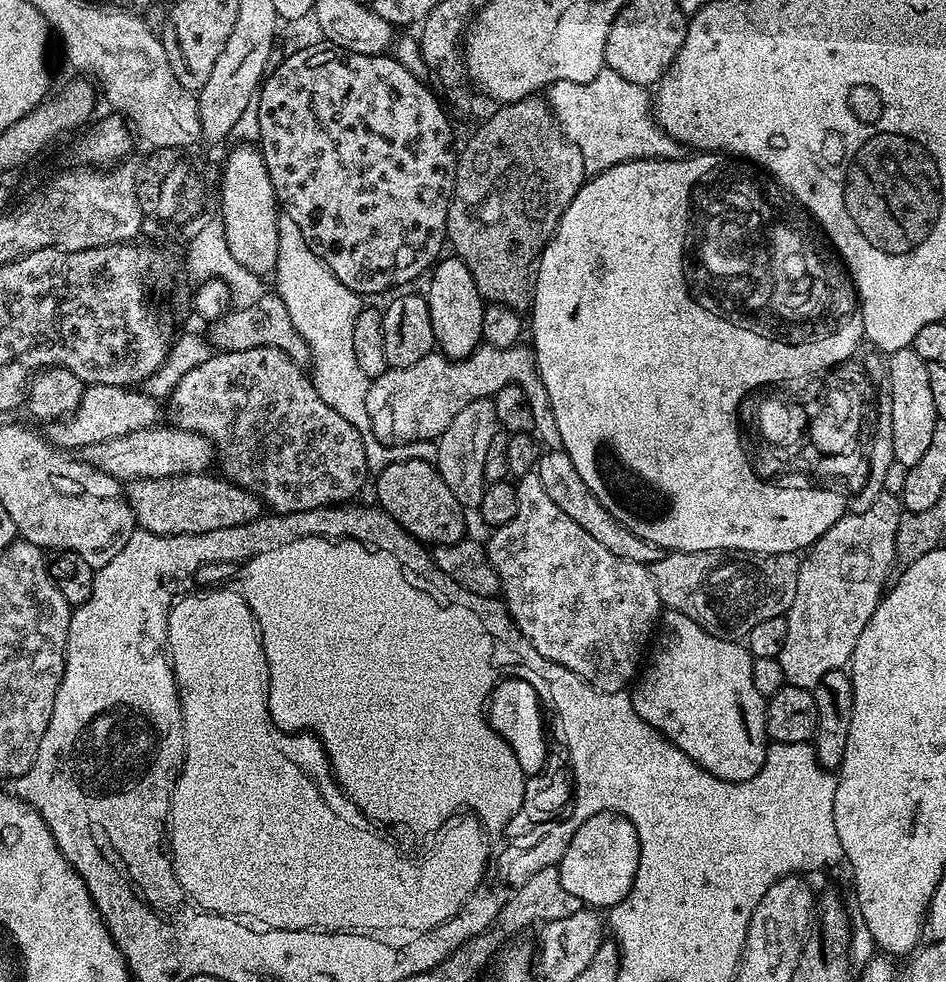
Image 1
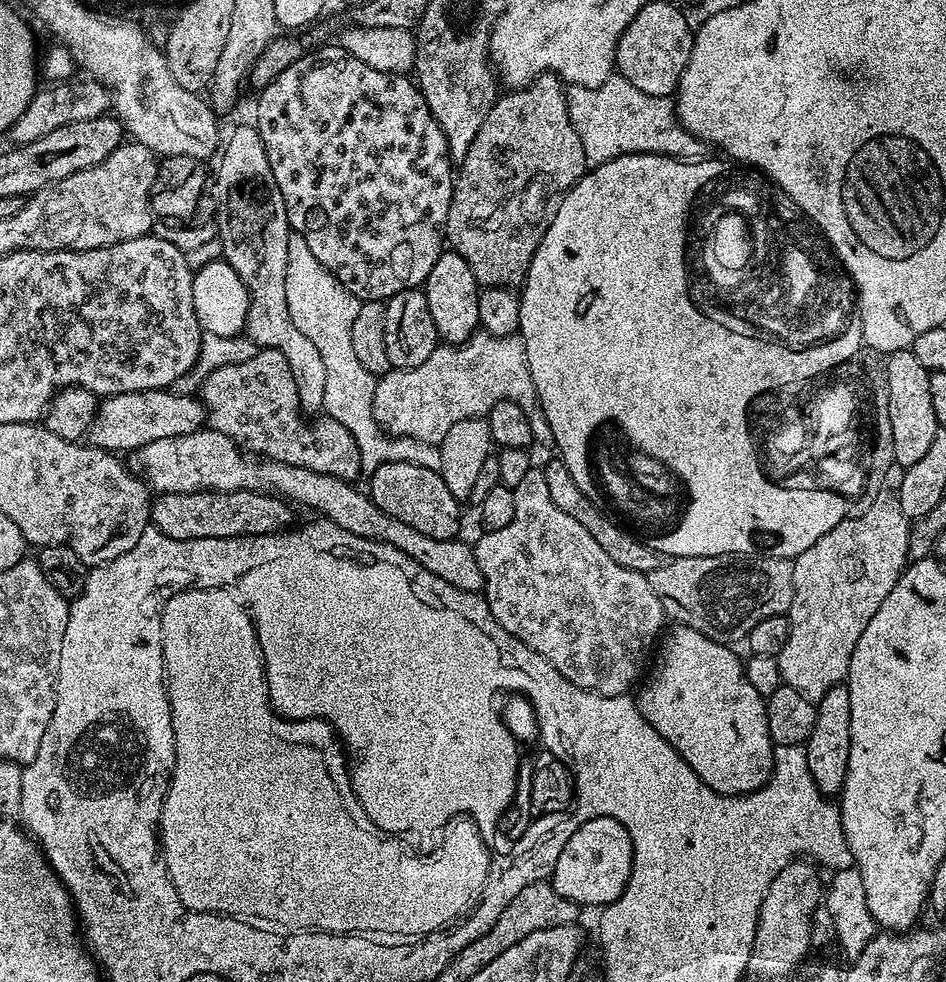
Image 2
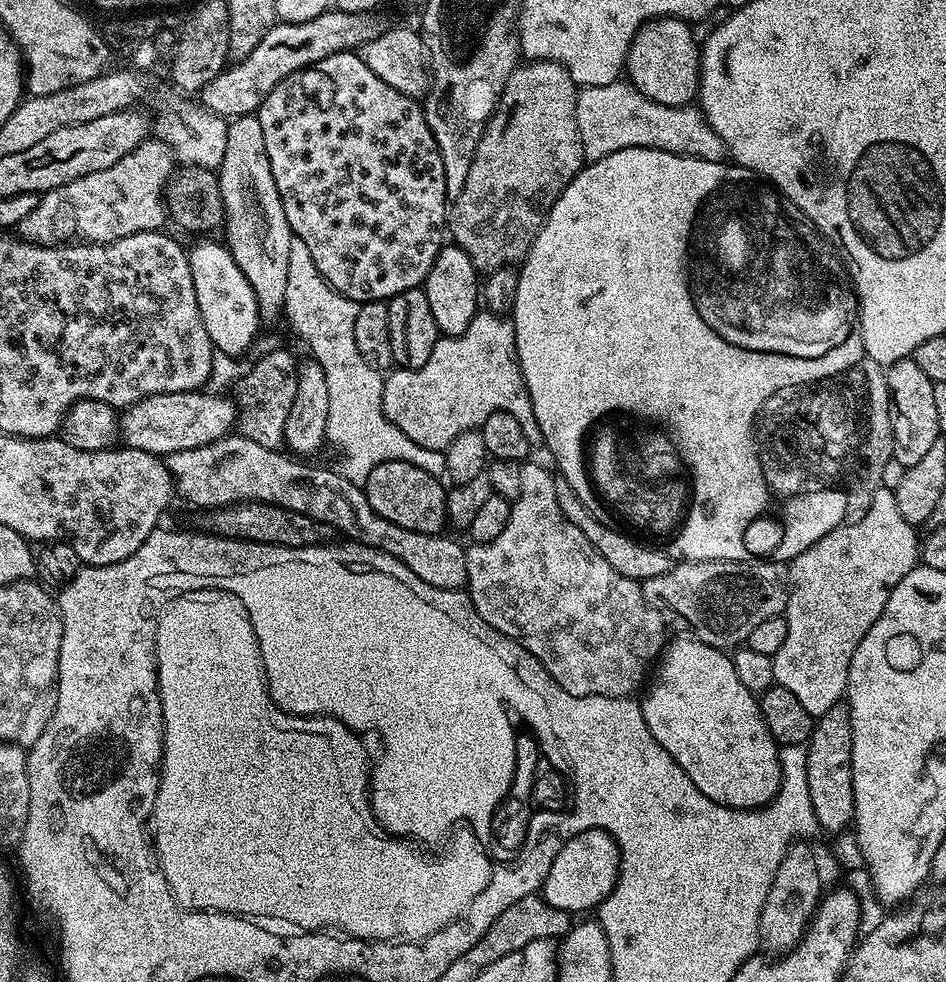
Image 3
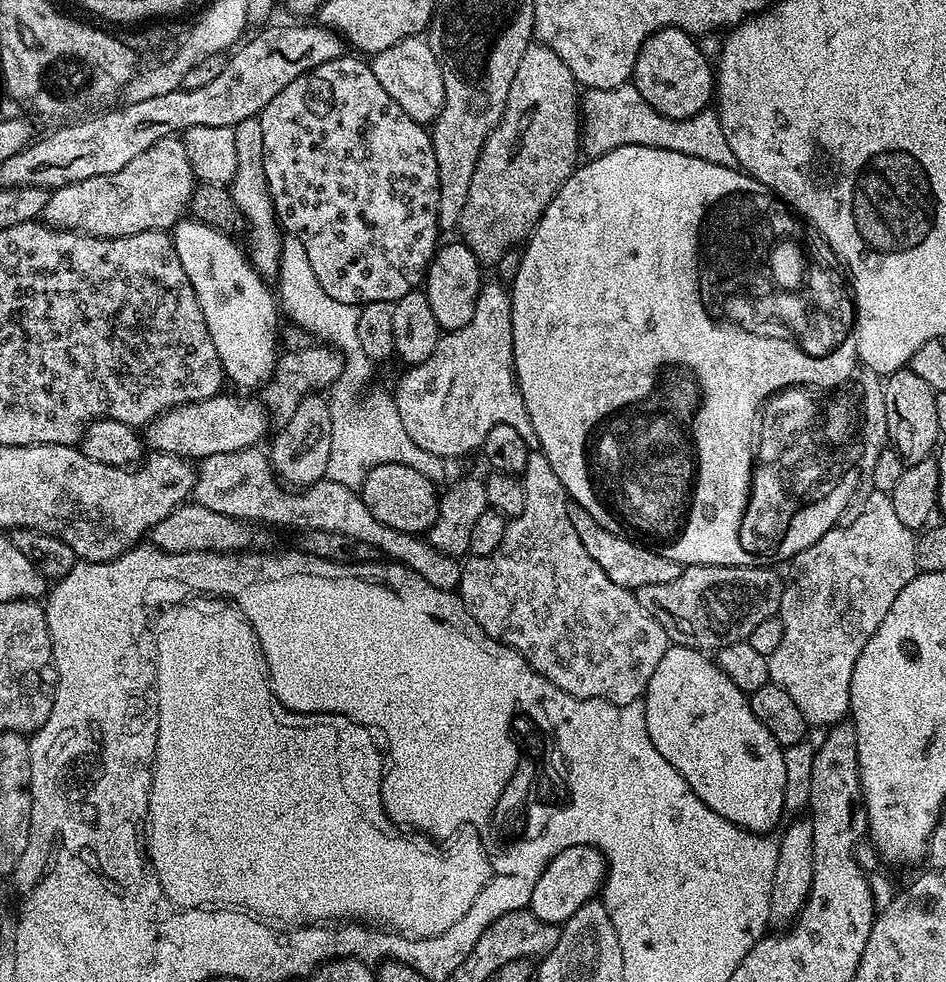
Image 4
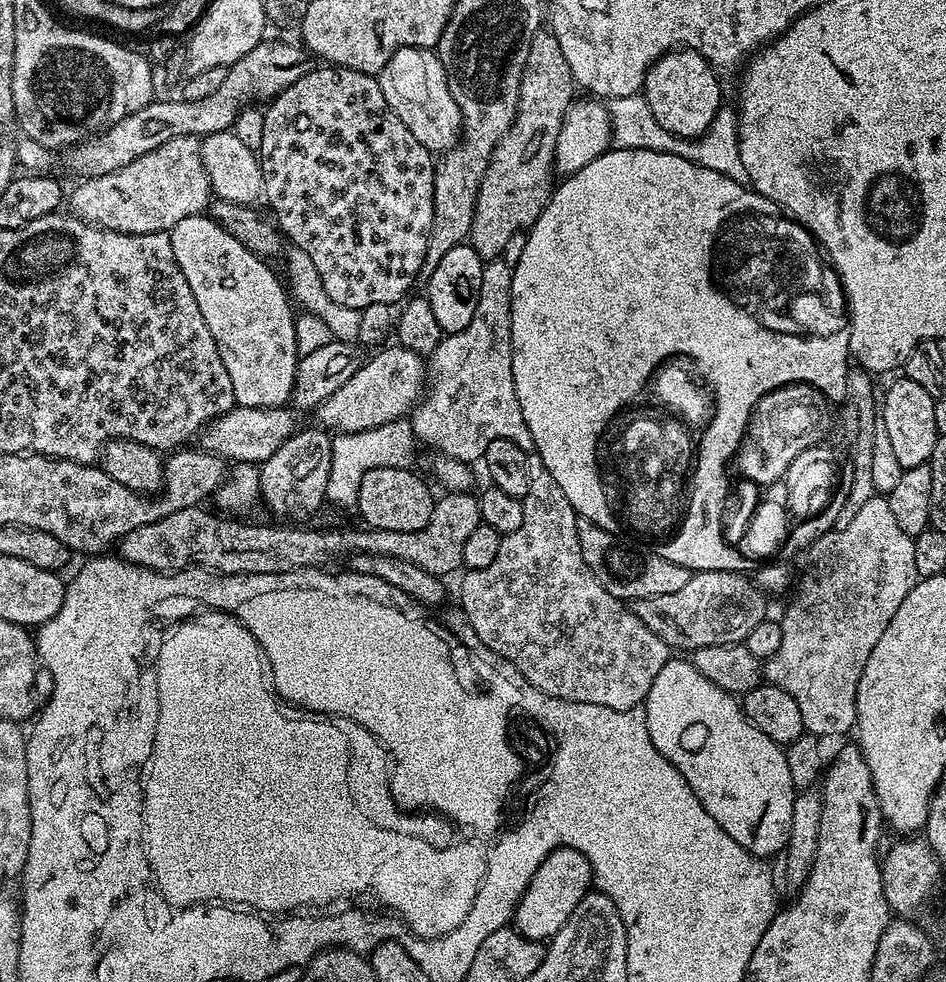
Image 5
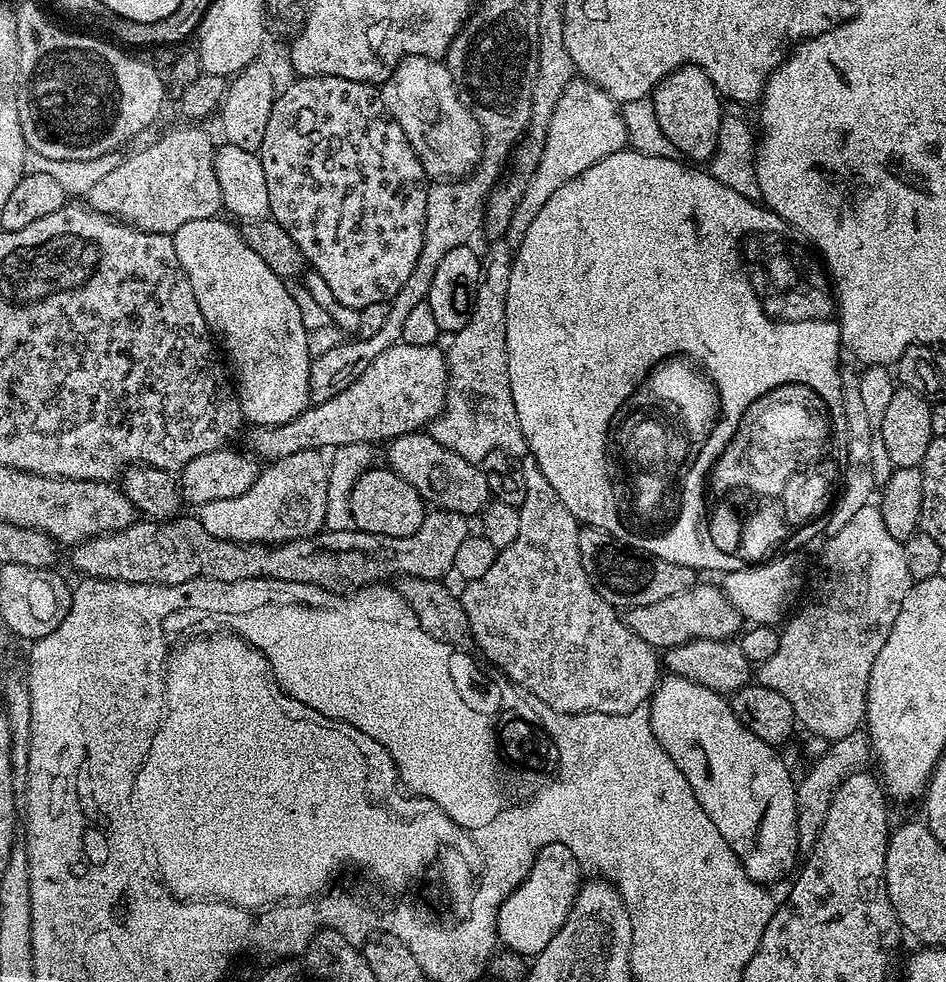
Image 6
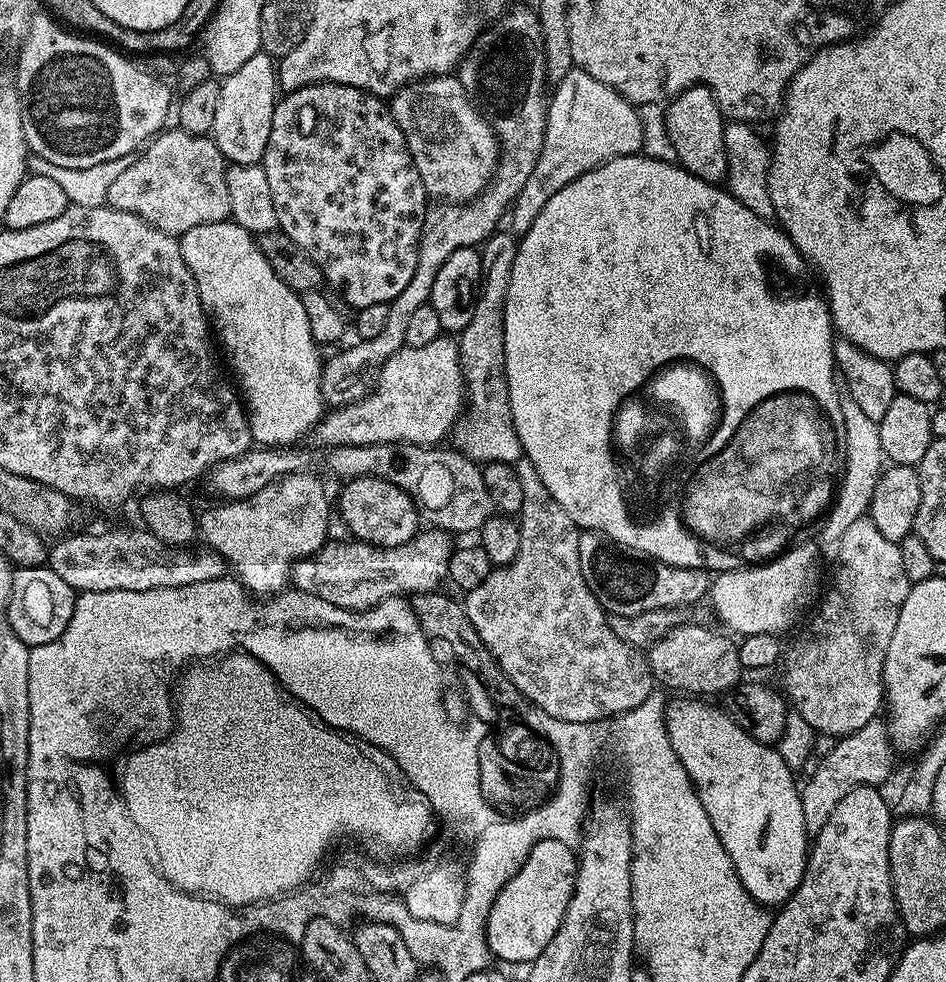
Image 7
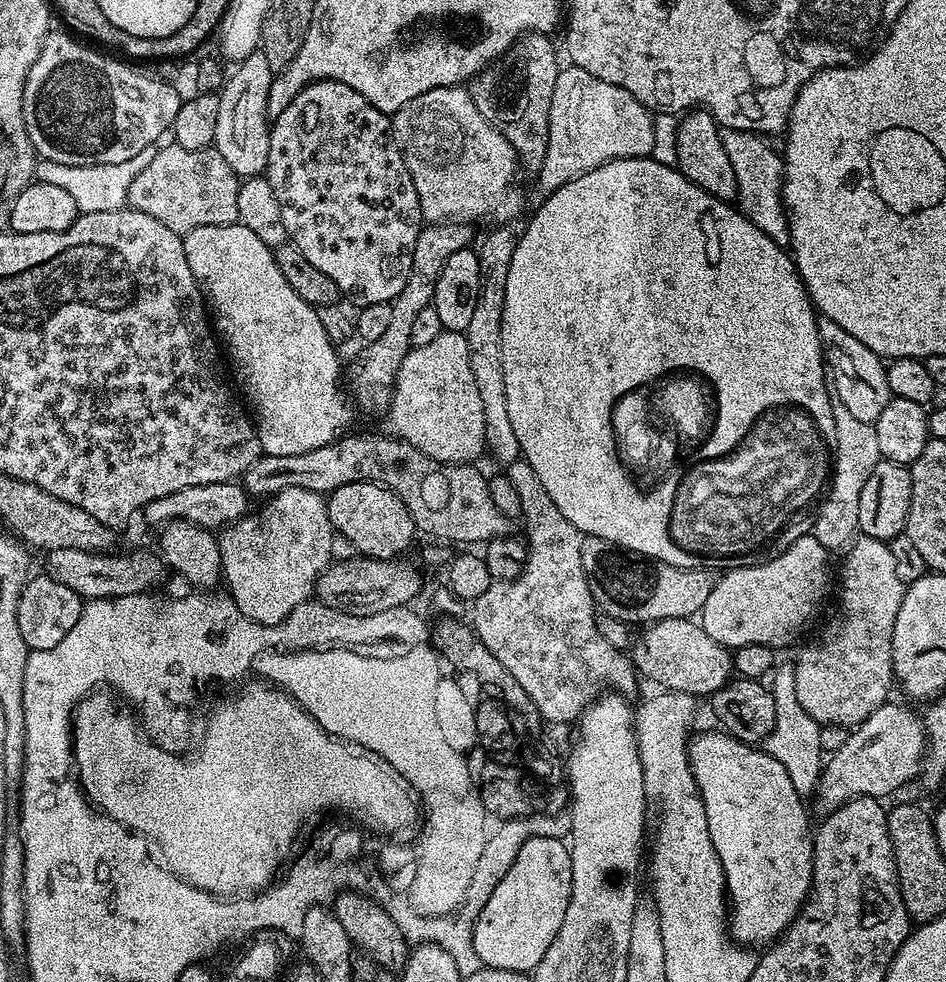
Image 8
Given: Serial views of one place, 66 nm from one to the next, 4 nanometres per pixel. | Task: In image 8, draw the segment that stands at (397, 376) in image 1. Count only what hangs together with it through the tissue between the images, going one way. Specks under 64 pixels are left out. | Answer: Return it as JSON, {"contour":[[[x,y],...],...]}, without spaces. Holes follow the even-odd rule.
{"contour":[[[496,226],[496,229],[481,242],[480,248],[478,247],[480,293],[466,333],[472,351],[474,378],[482,394],[484,415],[488,417],[486,448],[498,459],[504,460],[503,462],[521,459],[518,438],[514,438],[514,426],[510,426],[510,414],[506,410],[506,382],[502,374],[502,314],[506,298],[506,274],[510,274],[510,258],[514,258],[517,239],[517,233],[515,231],[512,233],[508,226]]]}

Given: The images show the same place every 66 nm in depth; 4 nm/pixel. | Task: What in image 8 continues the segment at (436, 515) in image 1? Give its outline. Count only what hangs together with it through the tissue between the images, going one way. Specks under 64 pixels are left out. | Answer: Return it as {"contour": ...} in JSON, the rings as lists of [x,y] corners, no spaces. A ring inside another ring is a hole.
{"contour":[[[363,480],[362,482],[350,482],[346,486],[338,486],[338,490],[327,493],[328,517],[333,529],[337,533],[345,535],[356,547],[360,556],[369,556],[371,560],[395,560],[405,555],[404,551],[412,544],[412,539],[418,536],[418,529],[410,510],[389,488],[382,484],[374,484]]]}

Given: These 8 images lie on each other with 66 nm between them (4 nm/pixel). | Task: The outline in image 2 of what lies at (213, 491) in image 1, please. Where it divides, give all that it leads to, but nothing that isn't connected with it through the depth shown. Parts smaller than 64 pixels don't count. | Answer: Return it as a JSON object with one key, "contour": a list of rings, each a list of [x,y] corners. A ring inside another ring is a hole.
{"contour":[[[250,490],[233,492],[161,492],[151,501],[151,523],[162,534],[179,540],[269,536],[291,529],[293,505],[275,495]]]}

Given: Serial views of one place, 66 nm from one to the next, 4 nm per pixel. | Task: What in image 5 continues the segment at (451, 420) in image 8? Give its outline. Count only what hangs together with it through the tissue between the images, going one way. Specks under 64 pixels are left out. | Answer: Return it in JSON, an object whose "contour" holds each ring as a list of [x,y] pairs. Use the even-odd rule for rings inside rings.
{"contour":[[[384,346],[361,363],[353,377],[318,408],[319,423],[333,433],[370,430],[384,423],[403,420],[420,403],[426,392],[426,360],[410,350]],[[287,407],[282,408],[231,408],[226,414],[216,417],[202,432],[203,451],[214,452],[224,457],[225,461],[236,464],[264,463],[292,437],[297,431],[298,423],[288,413]]]}

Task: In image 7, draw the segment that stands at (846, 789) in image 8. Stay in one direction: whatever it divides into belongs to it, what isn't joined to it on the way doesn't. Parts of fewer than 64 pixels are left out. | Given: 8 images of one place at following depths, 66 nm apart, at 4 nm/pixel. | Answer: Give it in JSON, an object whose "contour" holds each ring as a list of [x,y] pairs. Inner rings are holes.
{"contour":[[[877,718],[866,722],[862,730],[854,730],[854,734],[839,737],[834,750],[830,750],[830,754],[819,757],[820,765],[813,770],[812,777],[805,784],[803,781],[800,788],[802,819],[806,822],[808,833],[815,834],[822,830],[822,826],[826,826],[826,818],[830,818],[834,806],[838,806],[838,802],[846,798],[850,790],[863,784],[884,786],[888,775],[892,772],[892,755],[894,749],[892,741],[888,739],[883,719]]]}

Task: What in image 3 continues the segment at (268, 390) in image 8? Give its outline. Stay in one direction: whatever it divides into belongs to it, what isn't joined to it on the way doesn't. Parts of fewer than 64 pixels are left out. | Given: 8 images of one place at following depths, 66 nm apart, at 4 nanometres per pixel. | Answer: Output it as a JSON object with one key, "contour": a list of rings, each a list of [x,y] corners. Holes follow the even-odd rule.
{"contour":[[[204,238],[201,244],[187,249],[190,262],[190,274],[194,278],[194,294],[198,298],[198,310],[202,314],[202,322],[206,322],[206,334],[210,334],[213,347],[230,358],[236,358],[245,349],[253,347],[253,341],[262,328],[258,302],[254,298],[254,290],[250,282],[246,282],[246,274],[238,270],[238,262],[230,254],[230,250],[223,243],[215,244],[214,241]]]}

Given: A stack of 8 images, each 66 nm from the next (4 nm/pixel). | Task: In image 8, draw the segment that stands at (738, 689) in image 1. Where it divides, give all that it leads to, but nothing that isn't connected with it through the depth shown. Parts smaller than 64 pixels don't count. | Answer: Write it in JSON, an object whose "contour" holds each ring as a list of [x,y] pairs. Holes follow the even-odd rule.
{"contour":[[[723,730],[700,732],[688,741],[688,761],[706,806],[710,842],[718,850],[730,901],[730,936],[741,946],[767,945],[779,938],[800,913],[812,889],[813,829],[808,829],[805,797],[794,788],[785,766],[763,747],[744,744]]]}

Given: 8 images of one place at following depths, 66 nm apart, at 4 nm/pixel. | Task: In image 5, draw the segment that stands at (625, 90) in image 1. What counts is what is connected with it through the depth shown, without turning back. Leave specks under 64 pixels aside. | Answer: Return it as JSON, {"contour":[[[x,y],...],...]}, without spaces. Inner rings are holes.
{"contour":[[[643,95],[614,98],[607,101],[606,107],[609,122],[612,123],[612,148],[658,150],[666,154],[678,154],[682,158],[693,160],[695,164],[701,164],[710,170],[718,170],[718,174],[726,174],[726,178],[734,178],[739,184],[749,183],[746,165],[742,162],[740,121],[735,107],[721,106],[710,127],[702,135],[690,140],[662,130],[662,126],[658,126],[658,118],[654,118],[654,114],[648,103],[645,102]]]}

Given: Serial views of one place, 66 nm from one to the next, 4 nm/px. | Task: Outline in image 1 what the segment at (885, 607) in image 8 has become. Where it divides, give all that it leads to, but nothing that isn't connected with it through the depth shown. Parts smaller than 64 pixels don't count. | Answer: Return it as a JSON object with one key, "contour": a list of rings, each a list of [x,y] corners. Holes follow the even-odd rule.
{"contour":[[[884,492],[869,508],[864,508],[861,512],[849,511],[847,516],[834,522],[834,526],[830,526],[826,534],[815,537],[816,545],[807,549],[800,562],[798,590],[786,613],[786,646],[782,646],[782,654],[778,658],[785,681],[791,687],[815,689],[816,683],[826,674],[843,669],[851,661],[858,634],[866,630],[866,622],[870,622],[886,591],[888,571],[896,560],[896,531],[901,531],[901,528],[901,501]]]}

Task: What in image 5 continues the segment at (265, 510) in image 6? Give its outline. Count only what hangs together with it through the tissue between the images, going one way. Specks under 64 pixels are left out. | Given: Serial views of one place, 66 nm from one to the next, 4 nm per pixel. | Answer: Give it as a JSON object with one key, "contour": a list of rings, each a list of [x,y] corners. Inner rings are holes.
{"contour":[[[301,427],[293,432],[281,448],[274,450],[274,454],[270,454],[270,458],[259,465],[263,503],[268,503],[274,515],[285,516],[288,522],[307,521],[304,519],[314,515],[326,502],[333,437],[323,427],[315,427]]]}

